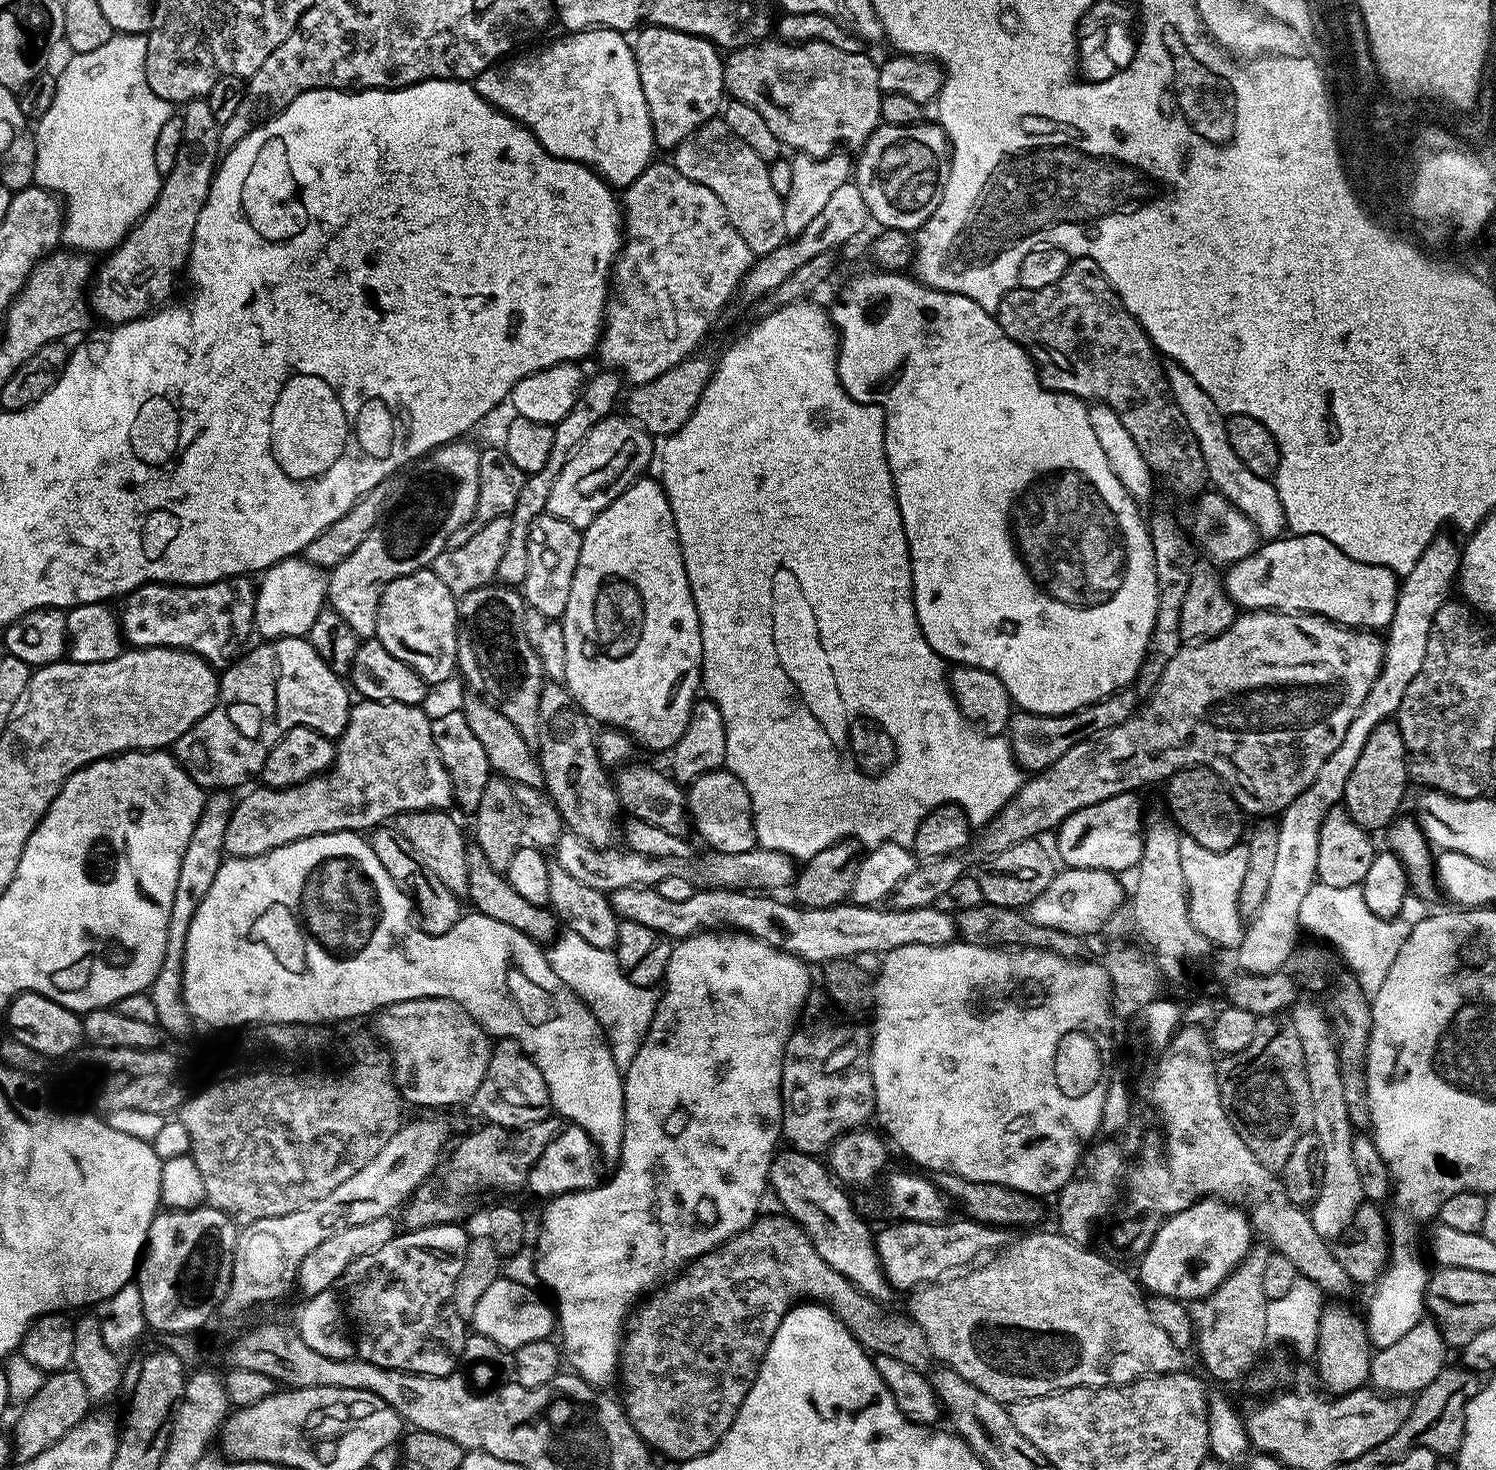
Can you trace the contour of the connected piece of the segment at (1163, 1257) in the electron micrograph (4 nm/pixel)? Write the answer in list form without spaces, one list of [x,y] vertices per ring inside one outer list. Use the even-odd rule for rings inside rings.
[[[1196,1200],[1186,1210],[1167,1217],[1161,1224],[1151,1246],[1139,1257],[1139,1283],[1152,1296],[1169,1296],[1181,1302],[1199,1302],[1211,1296],[1214,1290],[1218,1290],[1222,1282],[1226,1282],[1228,1275],[1244,1261],[1254,1247],[1251,1240],[1254,1240],[1252,1224],[1248,1221],[1248,1214],[1244,1209],[1229,1204],[1227,1200]]]

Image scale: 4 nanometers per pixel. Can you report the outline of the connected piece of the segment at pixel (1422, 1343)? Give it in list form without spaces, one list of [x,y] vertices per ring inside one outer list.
[[[1422,1318],[1413,1328],[1406,1330],[1406,1334],[1398,1338],[1398,1342],[1379,1349],[1373,1355],[1371,1387],[1393,1396],[1411,1397],[1419,1394],[1438,1378],[1438,1374],[1449,1363],[1448,1352],[1450,1348],[1444,1342],[1440,1325],[1431,1318]]]

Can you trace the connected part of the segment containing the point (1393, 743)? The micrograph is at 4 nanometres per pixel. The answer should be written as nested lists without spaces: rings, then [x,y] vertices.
[[[1396,722],[1379,724],[1374,730],[1374,734],[1370,734],[1370,738],[1366,740],[1366,747],[1362,750],[1362,755],[1359,756],[1358,762],[1354,765],[1354,770],[1350,770],[1350,778],[1346,782],[1342,801],[1350,814],[1350,818],[1354,818],[1354,822],[1358,822],[1358,826],[1369,830],[1375,830],[1375,828],[1384,830],[1397,819],[1400,803],[1404,800],[1404,791],[1407,790],[1408,784],[1410,785],[1409,755],[1407,746],[1403,744],[1403,735]]]

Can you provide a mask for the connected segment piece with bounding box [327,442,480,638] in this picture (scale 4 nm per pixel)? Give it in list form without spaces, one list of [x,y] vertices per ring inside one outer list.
[[[453,442],[443,445],[428,453],[424,472],[436,479],[436,488],[424,488],[420,480],[416,480],[396,501],[387,505],[382,519],[364,539],[362,546],[354,550],[350,558],[346,558],[336,568],[331,569],[328,576],[328,599],[331,611],[337,612],[361,638],[375,637],[376,610],[380,603],[380,593],[390,582],[402,578],[406,574],[425,571],[436,561],[448,547],[450,534],[463,524],[473,523],[476,514],[476,503],[480,493],[480,452],[472,444]]]

